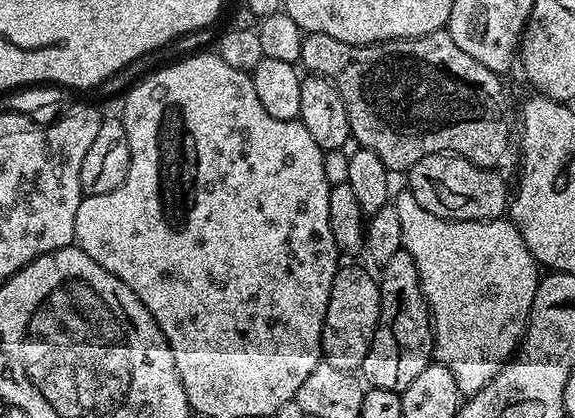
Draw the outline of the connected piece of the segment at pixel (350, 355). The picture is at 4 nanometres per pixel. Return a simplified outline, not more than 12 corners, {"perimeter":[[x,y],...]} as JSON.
{"perimeter":[[338,267],[321,331],[324,363],[356,373],[371,350],[378,277]]}

